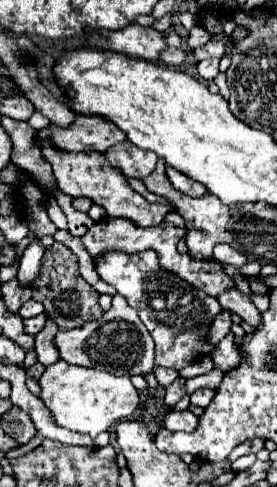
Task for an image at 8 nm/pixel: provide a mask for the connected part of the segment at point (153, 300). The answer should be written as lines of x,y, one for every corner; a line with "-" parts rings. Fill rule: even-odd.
146,250
140,254
106,252
100,260
96,260
96,272
104,282
112,284
118,294
122,294
126,302
138,312
140,320
154,338
156,366
182,370
184,366
214,350
214,346
206,342
206,336
198,330
198,326
214,322
214,316
222,312
220,302
200,290
194,290
176,274
164,272
154,250

